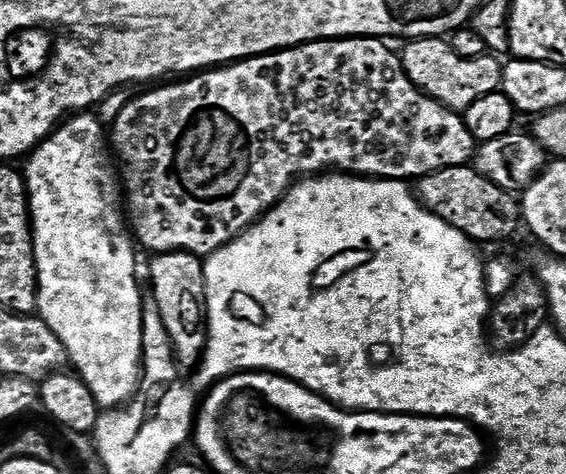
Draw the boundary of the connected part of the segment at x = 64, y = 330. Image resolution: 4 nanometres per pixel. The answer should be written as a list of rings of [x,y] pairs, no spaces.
[[[92,111],[83,112],[80,114],[73,114],[68,117],[49,137],[38,144],[33,149],[31,155],[28,157],[27,163],[29,165],[23,168],[23,175],[25,177],[25,187],[29,189],[29,219],[33,222],[33,253],[35,254],[35,262],[37,263],[37,312],[43,322],[55,332],[55,337],[59,338],[63,346],[66,348],[66,353],[69,356],[69,364],[74,368],[76,375],[80,376],[82,382],[91,390],[91,394],[96,398],[98,405],[105,410],[116,410],[132,401],[138,395],[141,387],[141,377],[143,375],[143,330],[145,329],[145,314],[143,311],[143,295],[141,296],[141,288],[137,285],[137,252],[135,247],[134,237],[131,235],[131,229],[127,223],[126,213],[123,211],[123,185],[119,179],[118,169],[115,167],[114,157],[111,155],[111,144],[107,139],[107,128],[104,123]]]

